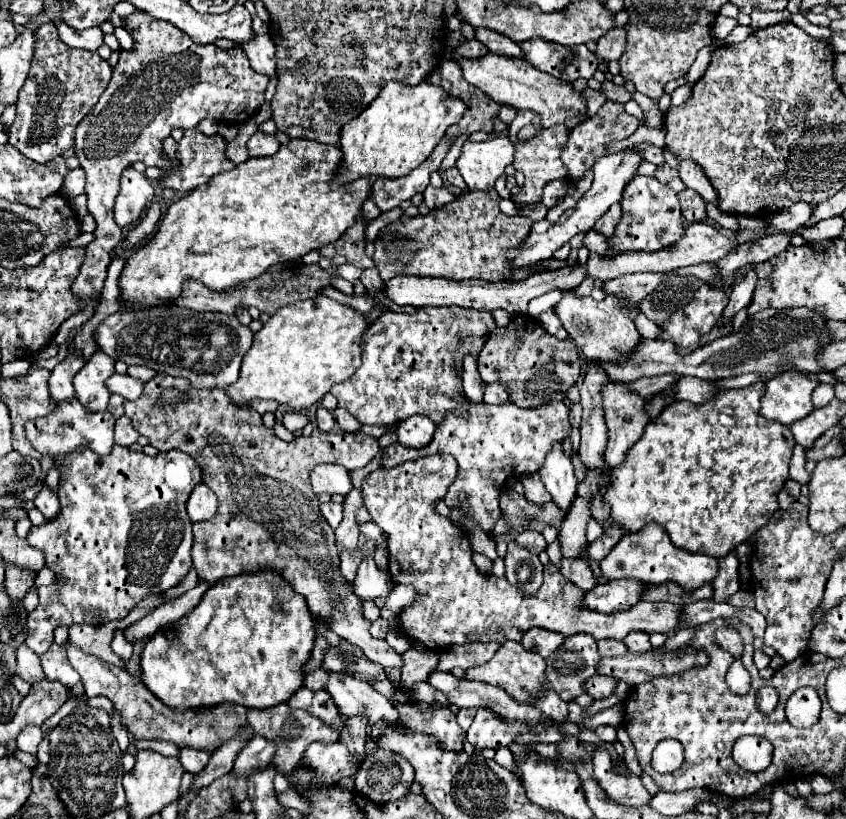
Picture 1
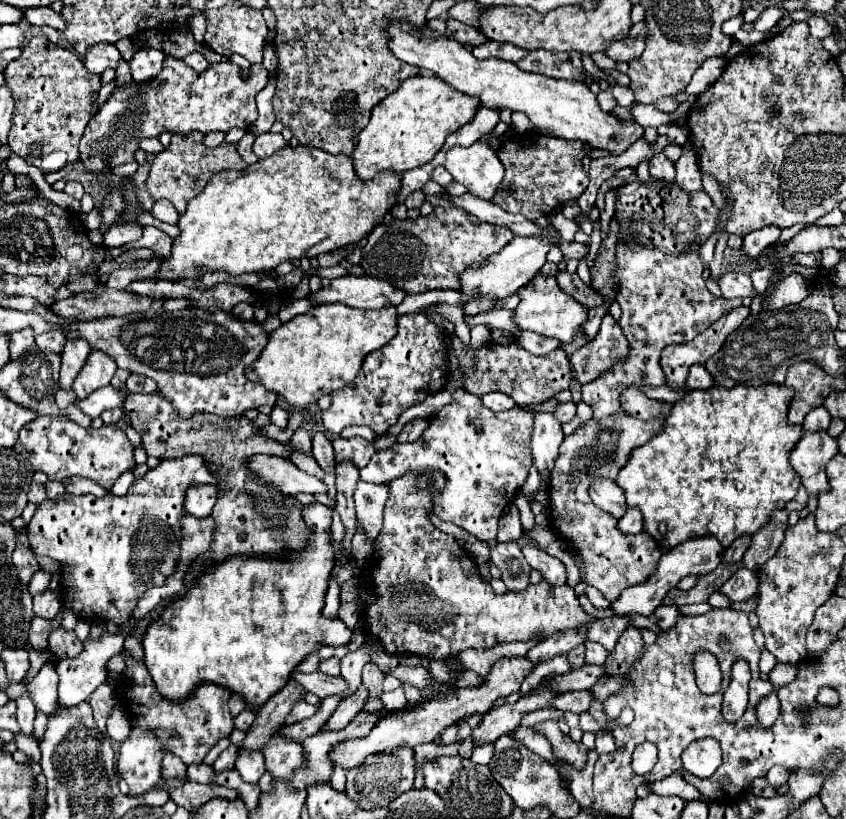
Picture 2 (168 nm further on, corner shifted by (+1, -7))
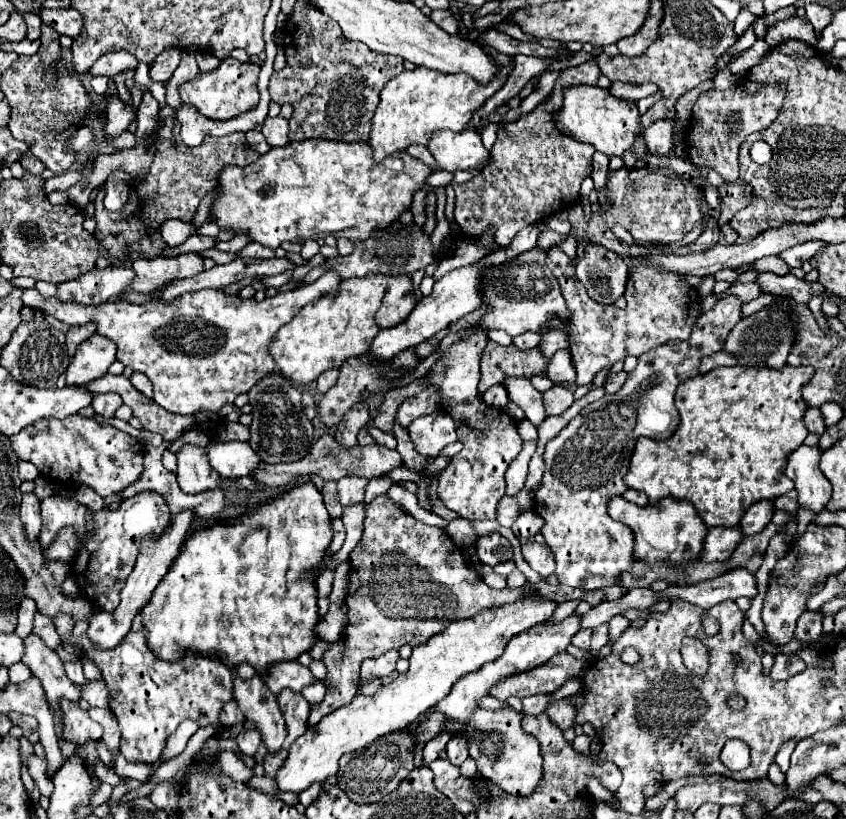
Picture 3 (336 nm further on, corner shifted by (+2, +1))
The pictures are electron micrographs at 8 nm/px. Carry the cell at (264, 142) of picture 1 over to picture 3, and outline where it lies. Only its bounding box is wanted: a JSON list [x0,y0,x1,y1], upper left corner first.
[261,117,289,145]

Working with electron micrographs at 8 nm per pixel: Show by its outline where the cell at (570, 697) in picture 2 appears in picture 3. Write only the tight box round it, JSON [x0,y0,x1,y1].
[523,693,551,715]

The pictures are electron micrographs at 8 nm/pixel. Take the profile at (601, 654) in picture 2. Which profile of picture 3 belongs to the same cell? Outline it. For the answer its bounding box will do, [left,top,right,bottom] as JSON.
[571,629,591,651]

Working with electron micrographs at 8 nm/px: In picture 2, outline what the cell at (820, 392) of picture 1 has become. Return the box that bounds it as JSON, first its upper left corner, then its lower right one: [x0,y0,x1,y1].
[802,407,830,433]

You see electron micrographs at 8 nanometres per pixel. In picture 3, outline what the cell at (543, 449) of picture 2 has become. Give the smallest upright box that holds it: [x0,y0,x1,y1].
[505,377,547,427]

